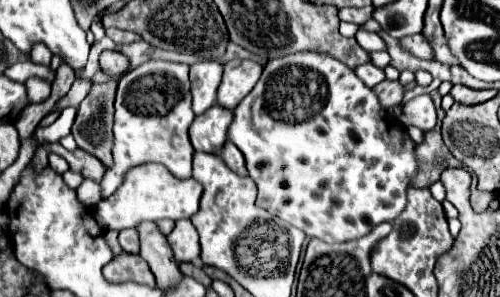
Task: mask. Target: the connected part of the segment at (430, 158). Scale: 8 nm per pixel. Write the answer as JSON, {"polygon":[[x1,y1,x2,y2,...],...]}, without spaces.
{"polygon":[[433,90,429,96,435,102,439,120,433,130,425,132,425,140,415,148,417,150,417,166,419,166,417,176,413,176,413,180,411,180,411,184,415,188,429,188,433,182,439,180,439,176,445,168,461,166,441,140,441,118,445,116,445,112,441,110,441,94,437,90]]}

